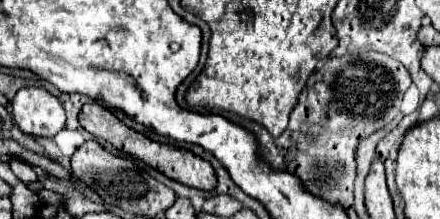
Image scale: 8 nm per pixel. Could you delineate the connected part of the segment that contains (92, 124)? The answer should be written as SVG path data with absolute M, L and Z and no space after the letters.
M88 102L82 112L80 112L80 124L84 130L88 130L92 136L96 138L102 138L106 142L110 142L114 148L118 148L120 152L124 154L130 154L142 162L146 162L148 166L152 166L154 170L162 172L164 176L168 176L170 180L176 180L180 184L186 184L186 186L192 186L192 188L198 188L198 190L214 190L216 186L216 174L214 174L214 168L194 156L192 152L188 150L180 150L180 148L174 148L174 146L166 146L166 144L160 144L160 142L154 142L150 140L148 136L140 134L140 132L134 132L132 128L128 128L122 120L118 120L110 110L106 110L102 104L98 102Z

